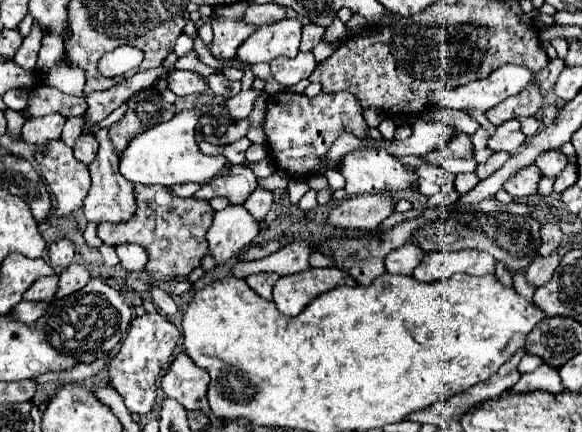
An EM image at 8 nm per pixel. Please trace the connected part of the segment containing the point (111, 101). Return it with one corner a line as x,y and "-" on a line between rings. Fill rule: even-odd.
172,52
170,58
166,58
164,66
160,68
154,68
154,70
144,70
144,72
138,72
122,82
118,82
116,86
112,86
110,90
104,90
104,92
94,92
90,96
86,96
86,102
88,102
88,110
84,114
86,122
82,126
82,134
90,134
92,128
102,122
110,112
114,112
120,104
124,104
130,96
134,96
136,92
152,86
170,66
174,66
174,62
178,60
178,56

